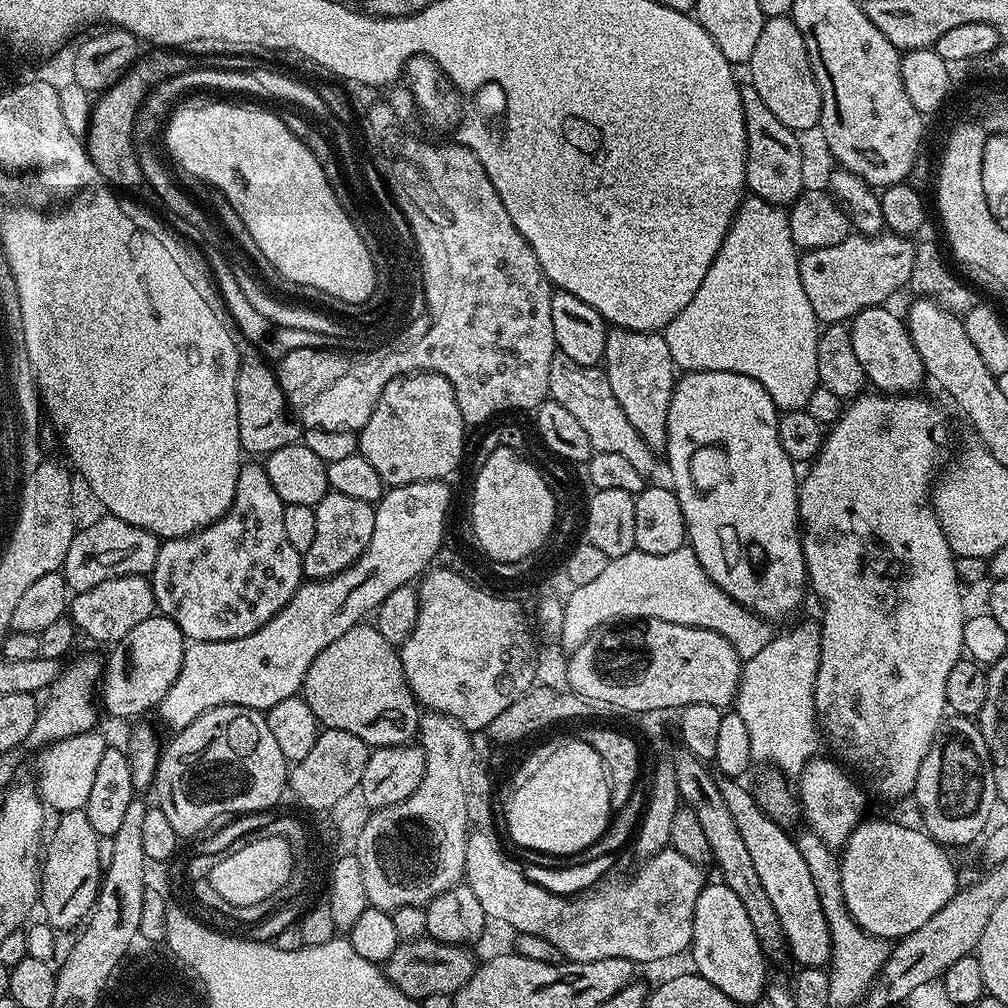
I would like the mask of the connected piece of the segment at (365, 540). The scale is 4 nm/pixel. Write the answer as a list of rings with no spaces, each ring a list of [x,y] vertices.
[[[328,491],[315,506],[316,527],[314,543],[302,553],[304,576],[310,580],[325,580],[346,570],[370,546],[370,534],[374,534],[373,505],[358,498],[350,498],[341,492]]]

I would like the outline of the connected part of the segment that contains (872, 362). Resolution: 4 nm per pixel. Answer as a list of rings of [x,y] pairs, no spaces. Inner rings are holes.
[[[881,306],[867,308],[850,321],[852,345],[858,362],[862,362],[862,370],[867,383],[873,389],[884,394],[912,394],[923,380],[926,373],[918,350],[914,350],[914,342],[908,333],[908,325],[891,312],[891,307]]]

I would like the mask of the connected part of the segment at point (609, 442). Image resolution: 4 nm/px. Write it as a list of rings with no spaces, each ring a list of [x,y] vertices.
[[[557,350],[550,362],[550,382],[548,383],[548,396],[558,402],[558,406],[566,406],[570,414],[586,430],[586,438],[590,438],[590,446],[597,452],[610,454],[623,454],[629,462],[645,478],[651,477],[656,468],[657,453],[642,442],[642,434],[634,430],[630,418],[622,414],[622,406],[618,406],[618,398],[614,398],[614,390],[610,390],[610,382],[604,377],[603,367],[587,368],[578,366],[578,362],[566,358]]]

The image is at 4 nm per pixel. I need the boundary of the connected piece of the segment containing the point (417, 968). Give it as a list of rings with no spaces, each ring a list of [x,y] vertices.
[[[421,938],[397,944],[394,954],[390,954],[382,967],[391,984],[398,986],[398,990],[402,990],[402,994],[406,994],[411,1000],[419,1002],[430,994],[452,996],[472,977],[478,964],[467,947]]]

